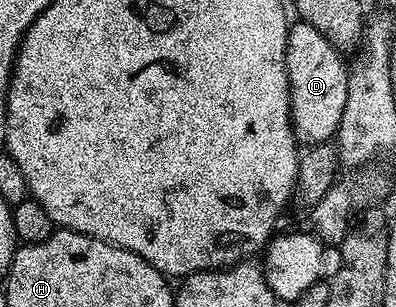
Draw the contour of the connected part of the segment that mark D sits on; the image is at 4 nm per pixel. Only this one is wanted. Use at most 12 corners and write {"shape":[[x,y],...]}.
{"shape":[[290,24],[291,130],[336,138],[348,64],[313,25]]}

